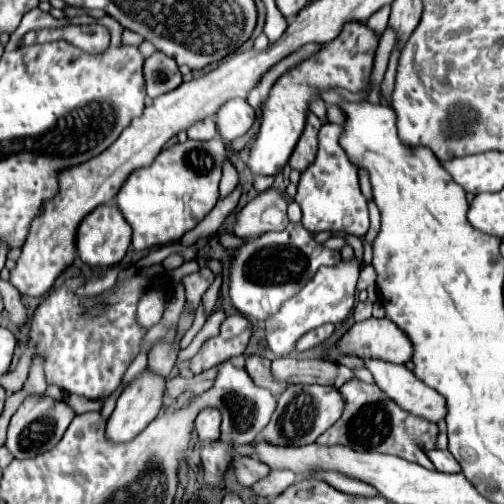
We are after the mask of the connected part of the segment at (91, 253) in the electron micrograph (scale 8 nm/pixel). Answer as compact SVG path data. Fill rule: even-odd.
M106 204L100 206L96 210L92 210L78 226L76 232L76 252L80 256L80 260L88 266L114 266L118 264L130 246L130 234L132 230L128 230L128 224L124 222L124 218L120 218L120 214L116 214L116 206Z

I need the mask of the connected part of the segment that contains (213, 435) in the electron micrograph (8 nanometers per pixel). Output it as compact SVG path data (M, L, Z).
M214 408L202 410L202 414L196 418L198 440L200 440L202 444L220 440L220 422L222 422L222 416L220 416L218 410L214 410Z

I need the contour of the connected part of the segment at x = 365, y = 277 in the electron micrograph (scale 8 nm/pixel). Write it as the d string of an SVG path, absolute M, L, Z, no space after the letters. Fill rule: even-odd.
M366 264L360 272L360 278L358 278L358 290L366 290L374 282L376 282L376 270L374 270L372 264Z

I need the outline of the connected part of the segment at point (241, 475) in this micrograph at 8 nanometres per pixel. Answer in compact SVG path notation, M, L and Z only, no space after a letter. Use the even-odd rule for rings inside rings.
M240 456L232 462L232 466L236 470L238 482L244 486L254 486L260 478L264 478L270 472L268 464L260 462L258 458L252 458L252 456Z

